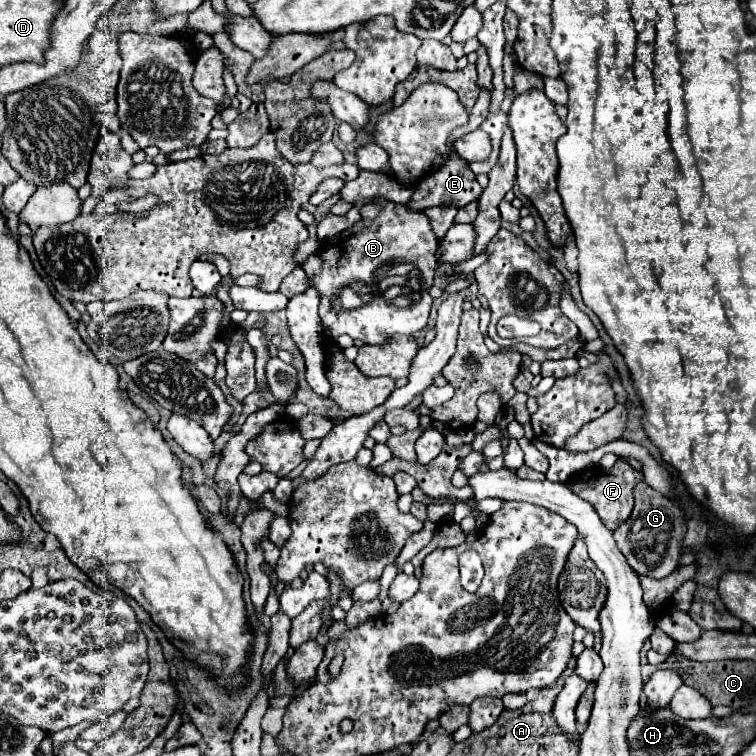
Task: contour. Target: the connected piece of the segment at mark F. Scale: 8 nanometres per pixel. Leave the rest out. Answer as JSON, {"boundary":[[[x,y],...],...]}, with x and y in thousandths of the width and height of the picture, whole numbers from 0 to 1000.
{"boundary":[[[816,607],[816,612],[808,620],[795,620],[792,615],[779,618],[769,626],[763,626],[761,631],[755,631],[747,642],[766,657],[771,657],[776,665],[782,665],[787,671],[787,676],[792,679],[798,694],[808,702],[813,702],[824,689],[832,687],[835,673],[837,673],[837,644],[843,636],[848,636],[848,626],[840,623],[832,612],[827,612],[824,607]]]}

